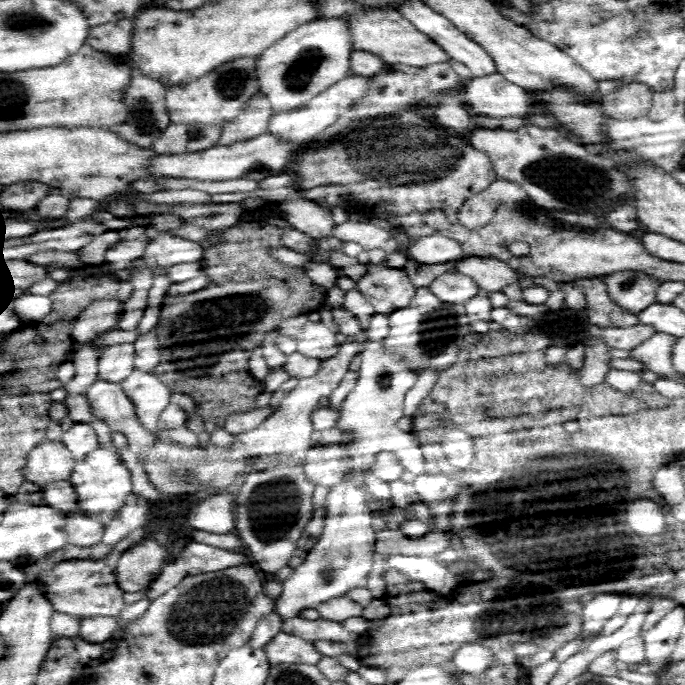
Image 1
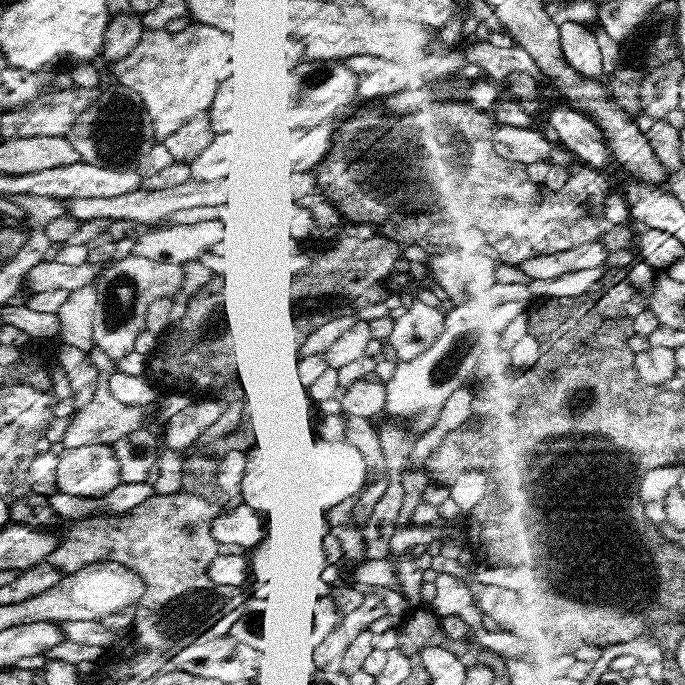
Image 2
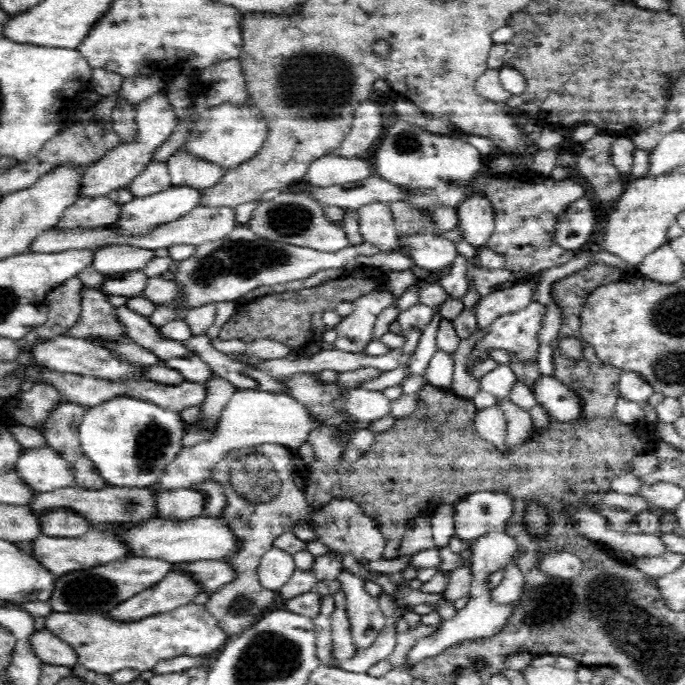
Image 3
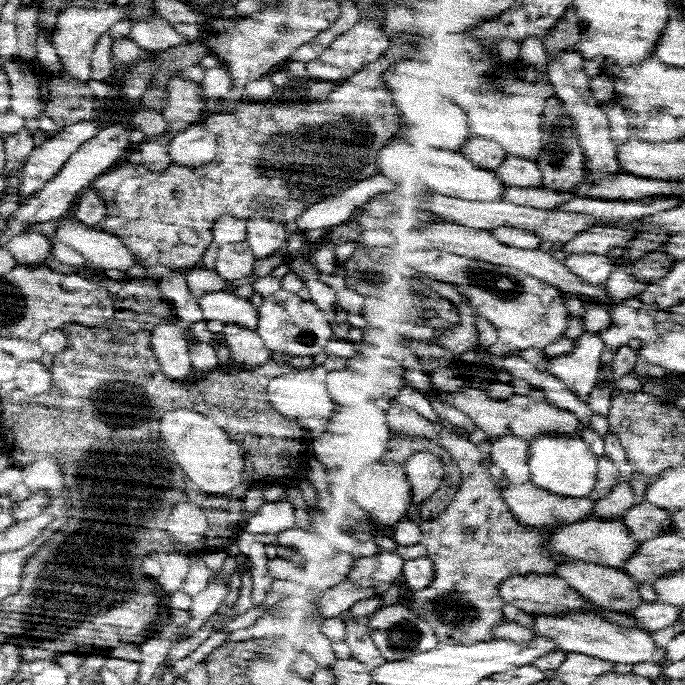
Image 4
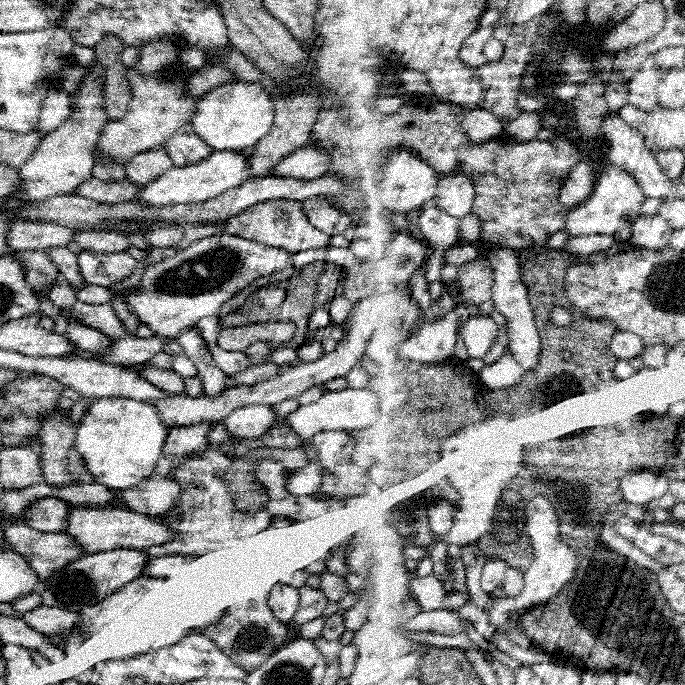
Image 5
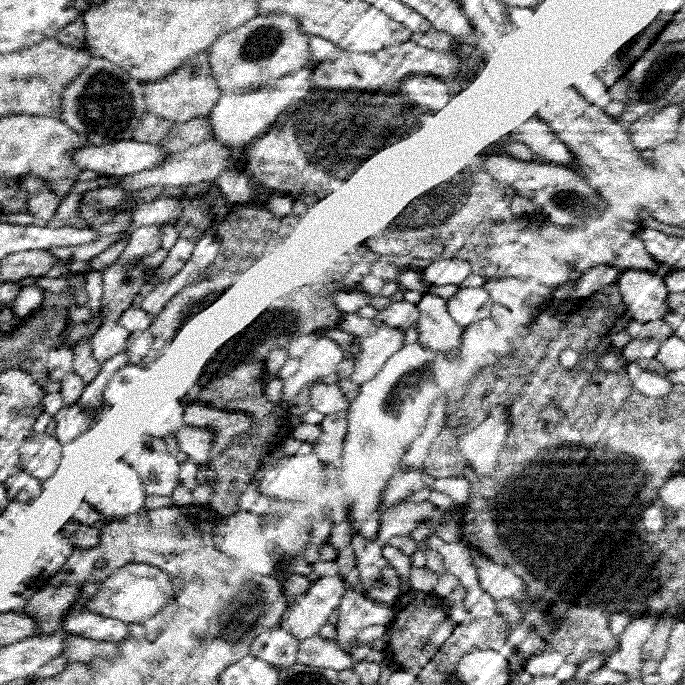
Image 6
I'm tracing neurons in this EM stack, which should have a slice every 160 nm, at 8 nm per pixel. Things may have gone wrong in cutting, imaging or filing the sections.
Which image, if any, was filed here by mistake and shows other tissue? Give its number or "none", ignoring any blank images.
none

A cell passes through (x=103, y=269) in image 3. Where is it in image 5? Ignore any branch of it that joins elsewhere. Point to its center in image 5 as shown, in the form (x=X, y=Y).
(x=94, y=241)

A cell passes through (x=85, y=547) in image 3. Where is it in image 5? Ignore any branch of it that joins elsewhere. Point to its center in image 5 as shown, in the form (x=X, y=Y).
(x=45, y=553)

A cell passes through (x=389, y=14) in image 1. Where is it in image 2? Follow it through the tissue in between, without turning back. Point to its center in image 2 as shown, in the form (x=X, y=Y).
(x=338, y=29)

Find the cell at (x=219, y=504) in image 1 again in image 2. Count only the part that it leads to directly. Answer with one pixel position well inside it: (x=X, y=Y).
(x=242, y=525)

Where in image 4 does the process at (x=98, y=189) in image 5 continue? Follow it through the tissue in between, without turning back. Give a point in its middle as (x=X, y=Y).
(x=540, y=198)

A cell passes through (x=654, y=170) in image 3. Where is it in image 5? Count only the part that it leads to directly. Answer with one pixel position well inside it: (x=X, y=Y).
(x=673, y=90)

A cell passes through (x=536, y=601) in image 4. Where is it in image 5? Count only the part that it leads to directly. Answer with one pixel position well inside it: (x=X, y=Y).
(x=175, y=568)

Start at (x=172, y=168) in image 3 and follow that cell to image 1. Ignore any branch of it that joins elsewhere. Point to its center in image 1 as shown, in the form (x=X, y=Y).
(x=217, y=97)

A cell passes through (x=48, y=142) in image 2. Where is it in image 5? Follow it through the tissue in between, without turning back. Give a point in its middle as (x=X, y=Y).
(x=14, y=150)

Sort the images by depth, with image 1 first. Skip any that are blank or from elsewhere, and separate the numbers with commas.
1, 6, 2, 4, 5, 3

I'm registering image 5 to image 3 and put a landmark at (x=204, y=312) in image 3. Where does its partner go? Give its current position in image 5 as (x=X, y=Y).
(x=203, y=317)

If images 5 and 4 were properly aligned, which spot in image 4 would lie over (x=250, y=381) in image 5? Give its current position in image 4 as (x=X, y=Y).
(x=430, y=384)

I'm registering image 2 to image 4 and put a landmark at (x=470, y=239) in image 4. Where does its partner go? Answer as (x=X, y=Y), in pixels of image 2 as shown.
(x=187, y=237)

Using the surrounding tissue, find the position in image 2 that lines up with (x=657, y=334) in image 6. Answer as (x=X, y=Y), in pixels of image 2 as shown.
(x=657, y=329)

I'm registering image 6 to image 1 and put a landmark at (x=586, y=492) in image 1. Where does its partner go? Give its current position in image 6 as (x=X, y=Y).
(x=603, y=496)

